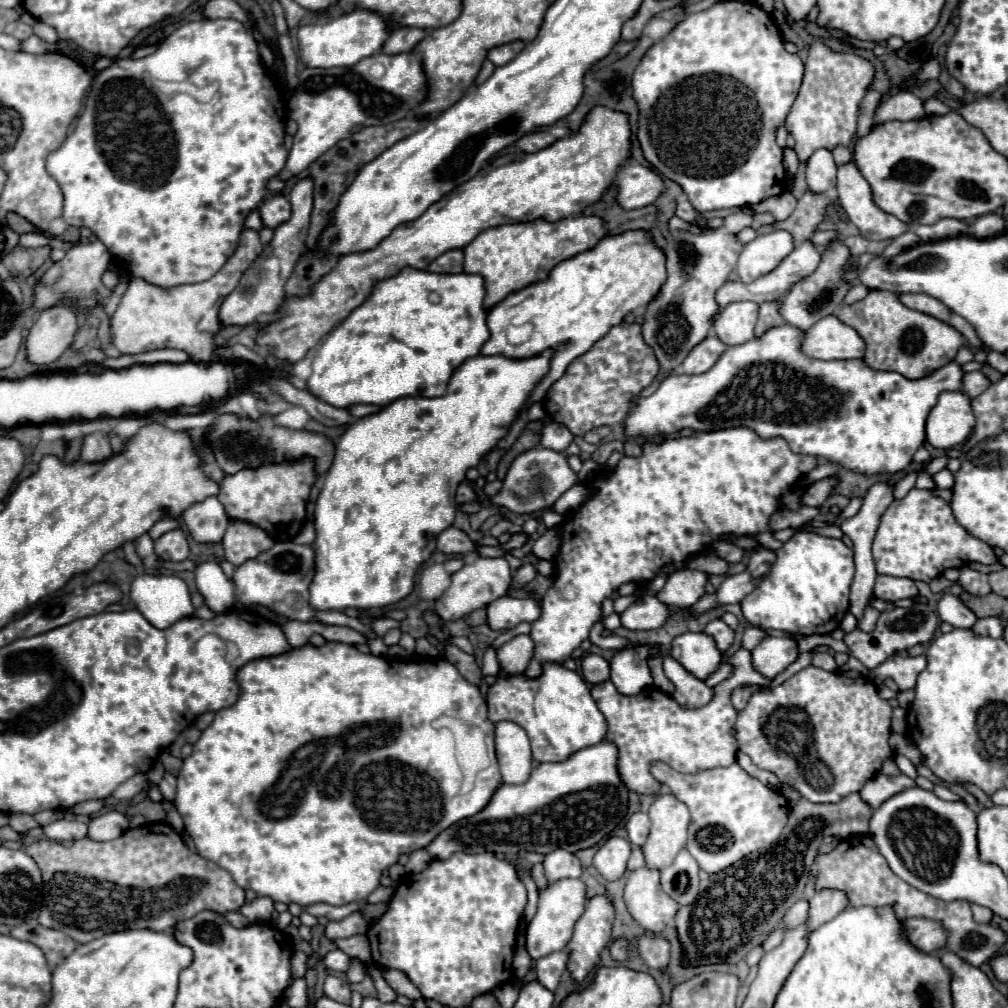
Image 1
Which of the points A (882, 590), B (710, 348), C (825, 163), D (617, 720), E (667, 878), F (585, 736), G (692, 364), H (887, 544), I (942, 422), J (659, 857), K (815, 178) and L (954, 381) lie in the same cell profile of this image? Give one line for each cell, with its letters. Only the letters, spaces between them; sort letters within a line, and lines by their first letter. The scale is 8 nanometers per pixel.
A
B G
C K
D
E
F
H
I
J
L

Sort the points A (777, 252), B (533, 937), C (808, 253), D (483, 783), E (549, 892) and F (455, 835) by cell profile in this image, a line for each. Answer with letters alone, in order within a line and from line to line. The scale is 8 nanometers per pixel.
A
B E
C
D
F

